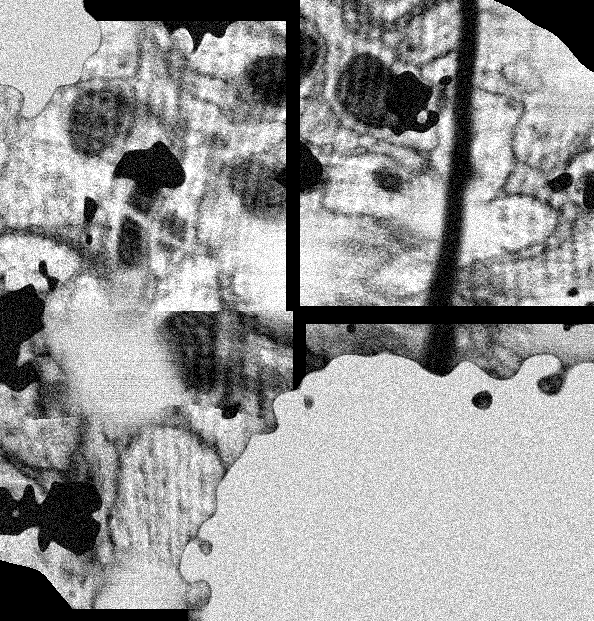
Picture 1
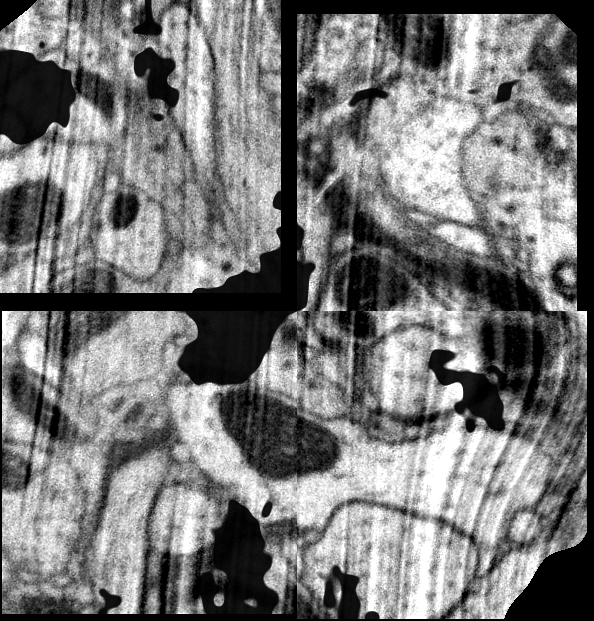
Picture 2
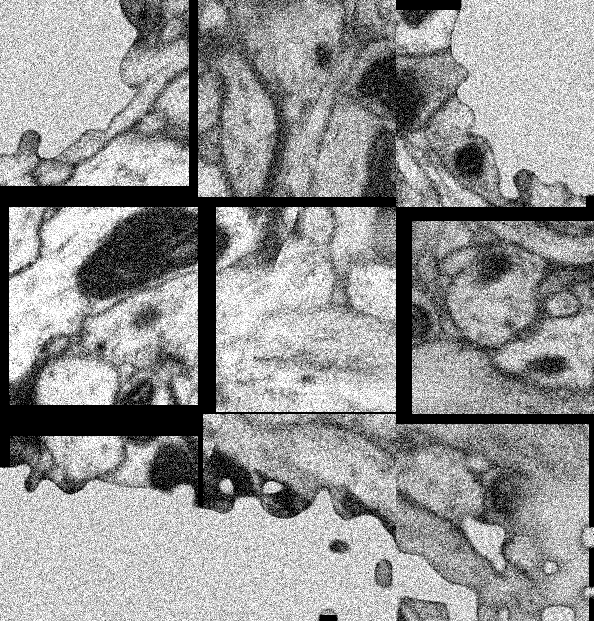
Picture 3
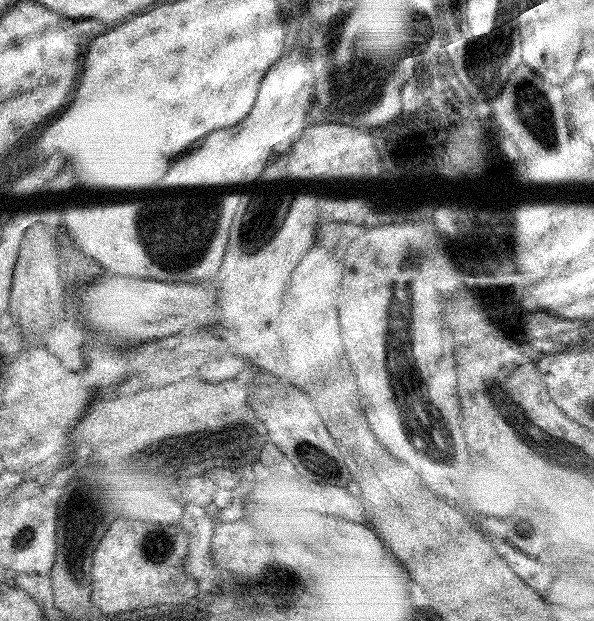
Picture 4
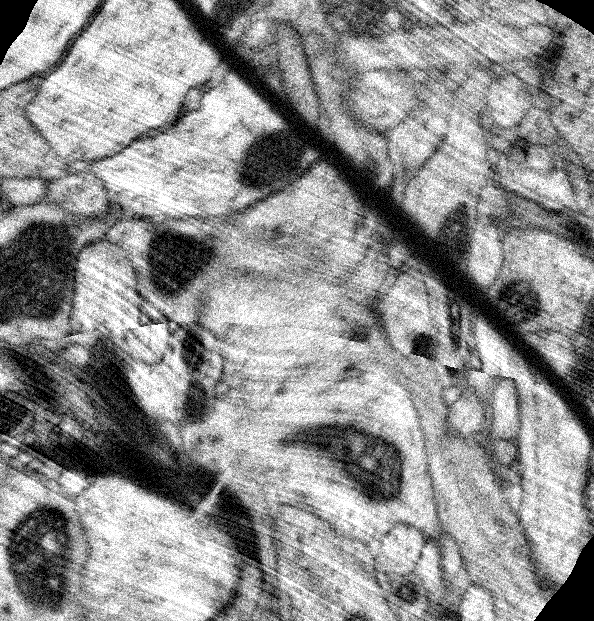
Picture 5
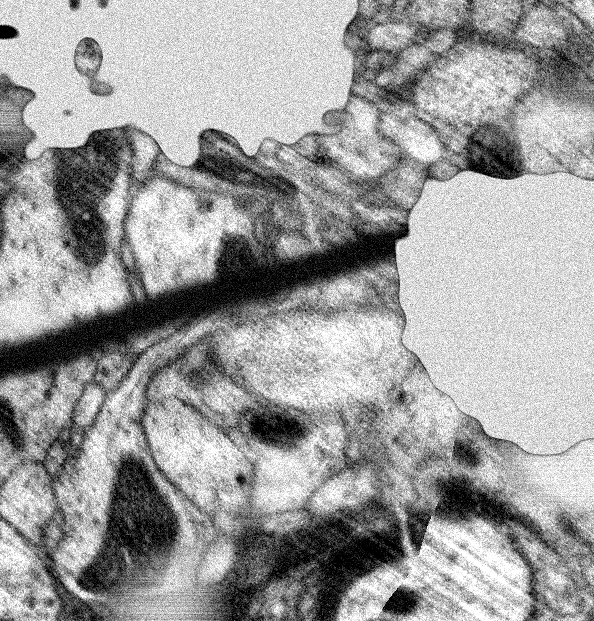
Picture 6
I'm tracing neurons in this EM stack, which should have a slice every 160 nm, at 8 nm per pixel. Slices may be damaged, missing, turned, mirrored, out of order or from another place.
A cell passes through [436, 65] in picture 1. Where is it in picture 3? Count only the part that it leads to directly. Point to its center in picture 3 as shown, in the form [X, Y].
[564, 304]

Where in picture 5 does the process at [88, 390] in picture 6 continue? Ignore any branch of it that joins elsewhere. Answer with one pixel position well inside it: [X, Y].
[20, 191]

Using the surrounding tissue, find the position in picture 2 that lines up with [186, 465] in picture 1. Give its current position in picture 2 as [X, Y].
[362, 529]

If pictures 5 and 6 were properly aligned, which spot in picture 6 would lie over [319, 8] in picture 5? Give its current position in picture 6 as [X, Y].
[148, 149]

